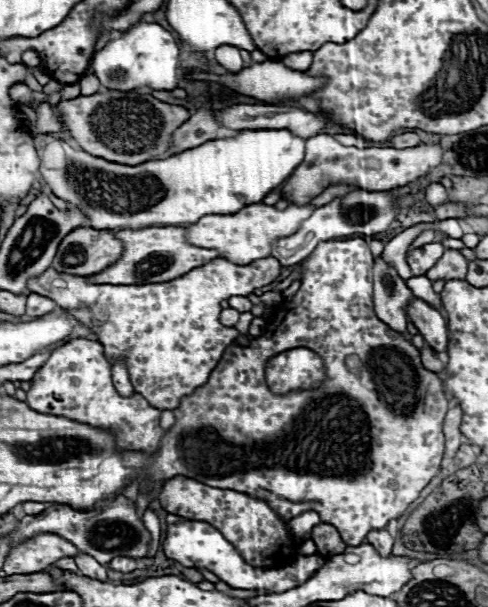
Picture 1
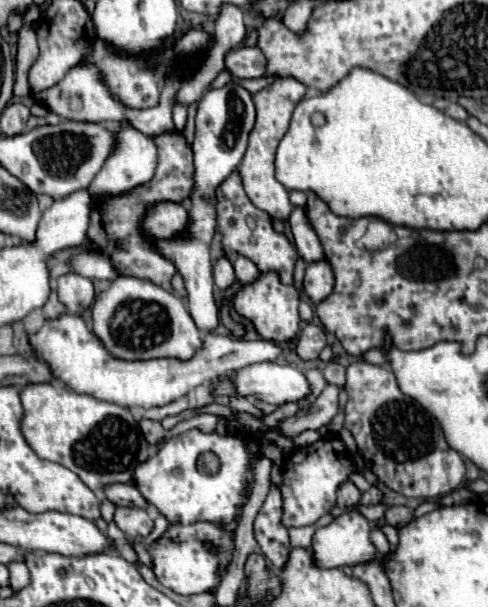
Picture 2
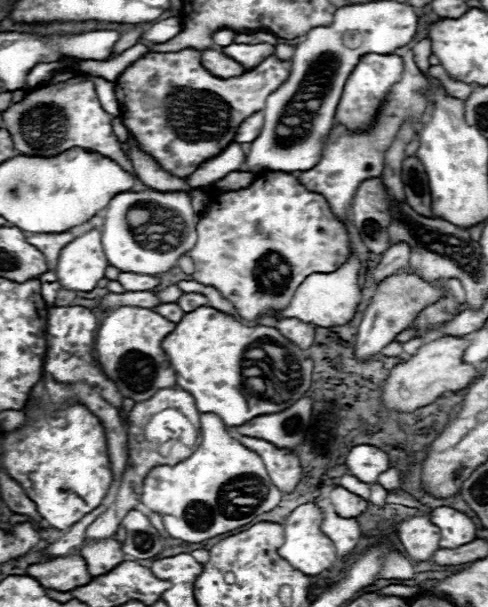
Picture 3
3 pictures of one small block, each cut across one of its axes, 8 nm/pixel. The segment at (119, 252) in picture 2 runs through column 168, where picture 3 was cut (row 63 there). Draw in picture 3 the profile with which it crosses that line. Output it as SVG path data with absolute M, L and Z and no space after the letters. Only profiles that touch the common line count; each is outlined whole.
M184 48L180 52L150 52L136 60L120 78L116 80L116 98L120 102L124 126L140 142L140 146L172 176L188 178L202 162L220 154L228 144L234 142L238 126L258 110L264 110L268 94L278 90L290 74L290 62L280 62L276 56L266 58L256 68L244 72L236 78L216 78L200 62L200 52L194 48Z

